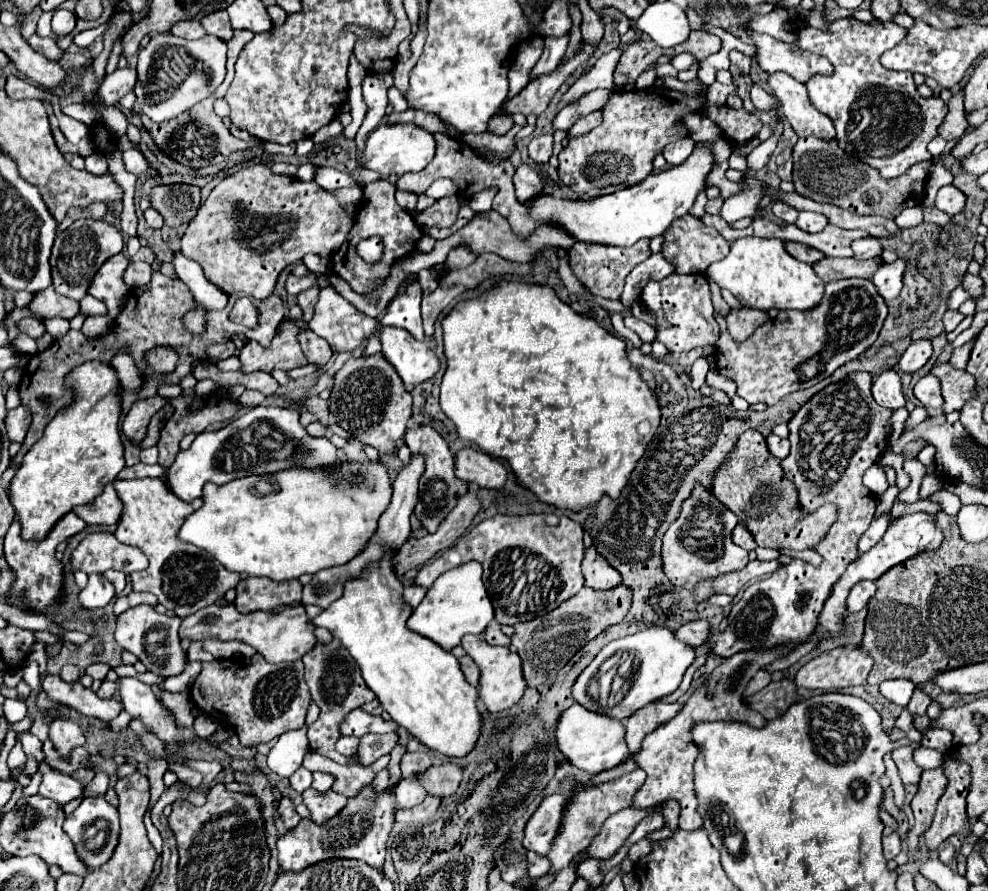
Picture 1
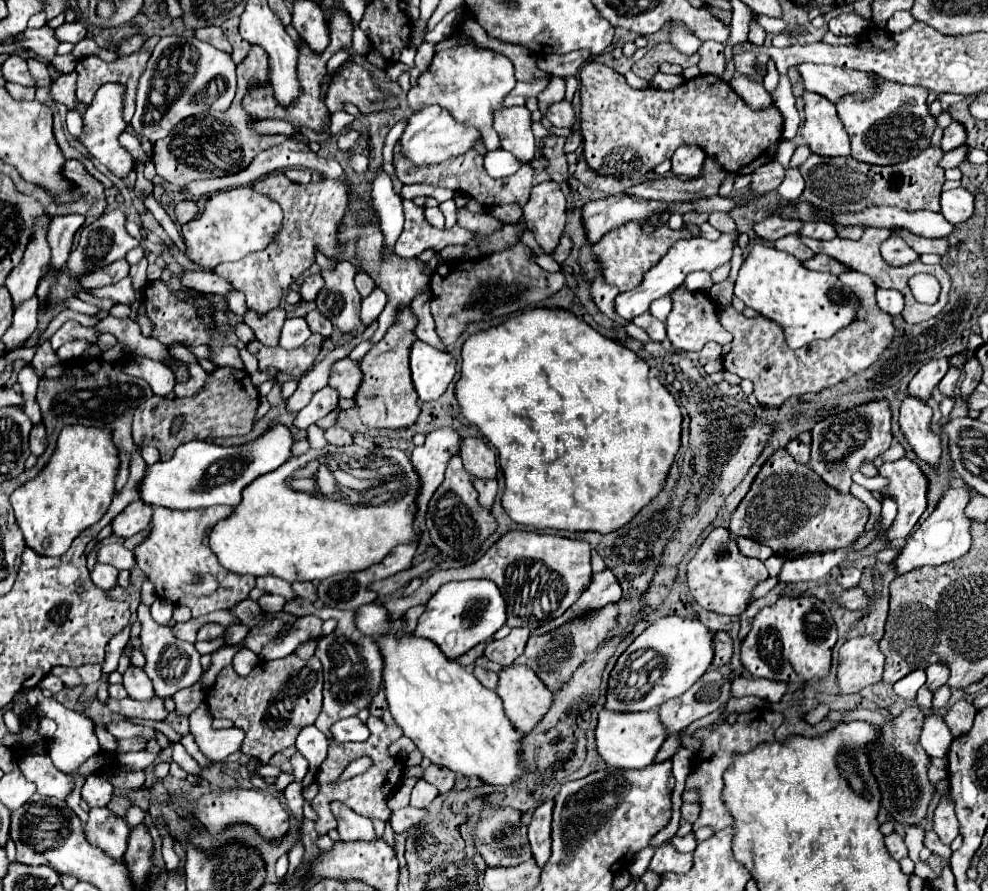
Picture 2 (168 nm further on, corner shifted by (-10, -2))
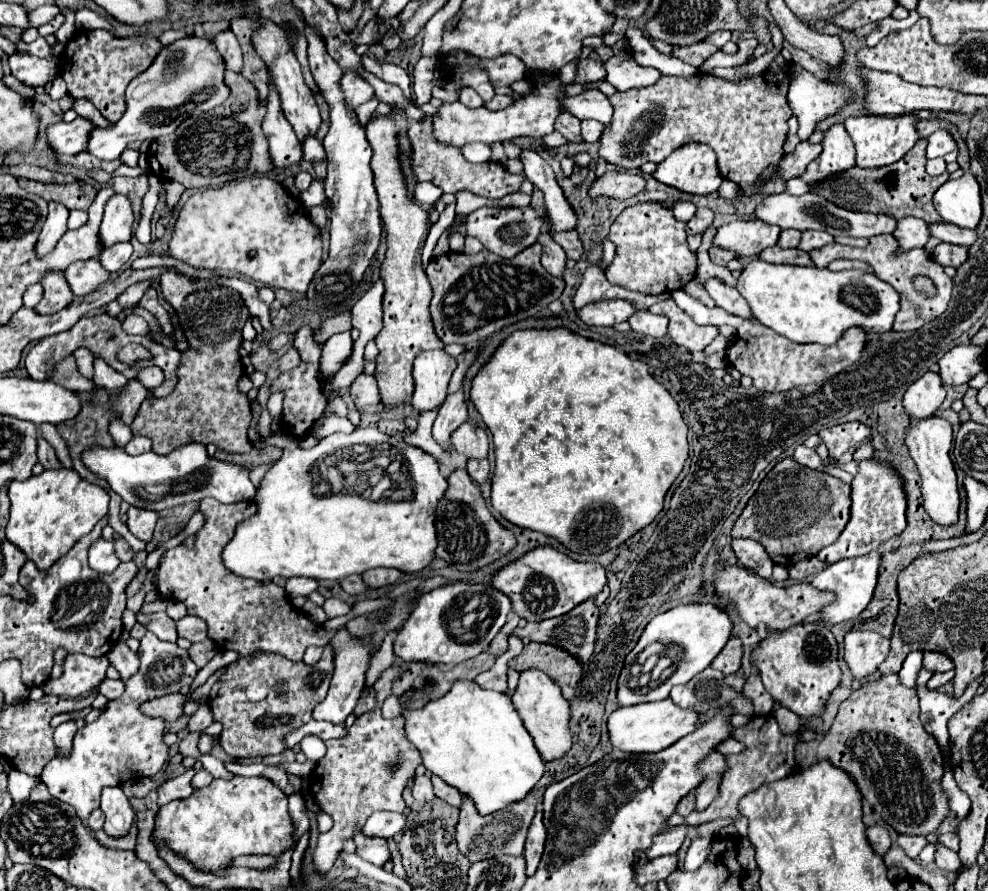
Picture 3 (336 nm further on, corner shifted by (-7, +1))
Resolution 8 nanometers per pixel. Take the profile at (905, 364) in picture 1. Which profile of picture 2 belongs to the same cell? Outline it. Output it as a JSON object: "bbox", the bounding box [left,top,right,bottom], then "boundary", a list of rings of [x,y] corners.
{"bbox":[909,359,949,401],"boundary":[[[935,359],[935,361],[925,363],[919,369],[919,373],[911,379],[909,393],[915,395],[919,401],[929,401],[931,395],[933,395],[933,389],[943,379],[943,375],[947,373],[947,369],[949,369],[947,359]]]}

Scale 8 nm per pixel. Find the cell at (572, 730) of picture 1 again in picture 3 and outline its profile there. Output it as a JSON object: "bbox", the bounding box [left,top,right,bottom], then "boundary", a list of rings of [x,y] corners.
{"bbox":[608,698,696,752],"boundary":[[[666,698],[660,702],[616,708],[608,716],[608,736],[610,744],[622,752],[660,752],[676,740],[680,740],[682,736],[690,734],[696,726],[696,720],[696,712],[676,708],[676,704],[672,704],[672,700]]]}

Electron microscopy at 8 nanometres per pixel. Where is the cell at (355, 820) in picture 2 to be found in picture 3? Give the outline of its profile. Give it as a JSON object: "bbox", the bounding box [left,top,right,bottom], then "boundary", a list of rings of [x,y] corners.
{"bbox":[352,828,390,866],"boundary":[[[358,828],[354,834],[356,836],[352,840],[356,844],[356,854],[376,866],[384,866],[384,862],[390,858],[390,850],[388,850],[386,840],[378,838],[378,836],[366,836],[362,832],[362,828]]]}

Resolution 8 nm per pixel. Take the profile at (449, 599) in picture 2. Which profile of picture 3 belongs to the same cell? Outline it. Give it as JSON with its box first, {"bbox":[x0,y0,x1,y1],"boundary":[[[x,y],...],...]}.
{"bbox":[394,586,490,666],"boundary":[[[440,586],[432,592],[426,592],[420,596],[418,604],[414,606],[410,618],[402,624],[402,630],[398,632],[394,640],[394,652],[398,658],[406,662],[438,662],[446,666],[460,664],[480,652],[484,652],[490,644],[490,640],[478,640],[472,644],[460,644],[448,634],[448,624],[446,624],[446,586]]]}

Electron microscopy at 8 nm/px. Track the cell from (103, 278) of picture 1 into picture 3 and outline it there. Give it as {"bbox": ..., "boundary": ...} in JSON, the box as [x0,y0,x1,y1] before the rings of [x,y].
{"bbox":[64,258,110,296],"boundary":[[[98,258],[80,260],[76,264],[70,264],[64,270],[64,274],[76,296],[84,296],[84,294],[96,290],[100,284],[110,280],[110,272],[102,266],[102,262]]]}

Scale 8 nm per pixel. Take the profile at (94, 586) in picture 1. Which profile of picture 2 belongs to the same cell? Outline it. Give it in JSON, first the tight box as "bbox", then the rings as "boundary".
{"bbox":[91,563,117,591],"boundary":[[[95,563],[93,569],[91,569],[91,579],[97,587],[109,591],[115,587],[115,581],[117,581],[117,569],[111,567],[111,565],[105,565],[105,563]]]}

